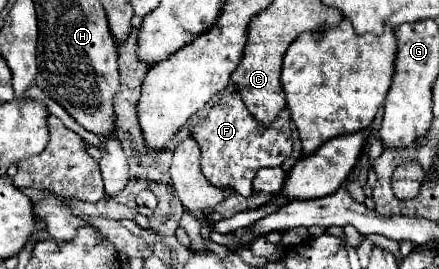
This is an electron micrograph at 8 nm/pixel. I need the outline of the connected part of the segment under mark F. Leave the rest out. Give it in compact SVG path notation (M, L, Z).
M238 93L224 95L218 103L212 105L208 115L192 125L192 139L200 145L202 173L216 187L234 187L240 195L248 197L252 191L252 179L262 167L278 167L292 153L292 129L290 129L290 111L284 109L272 125L256 121L246 109Z

